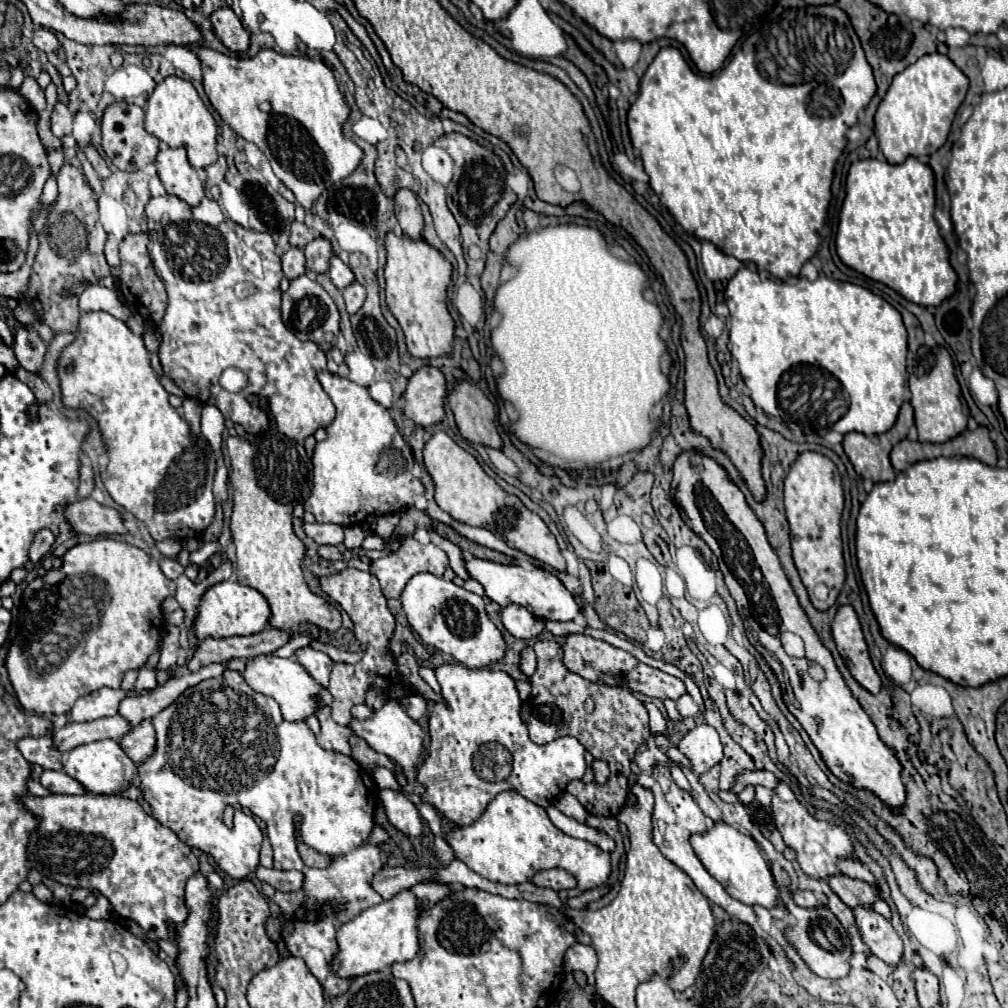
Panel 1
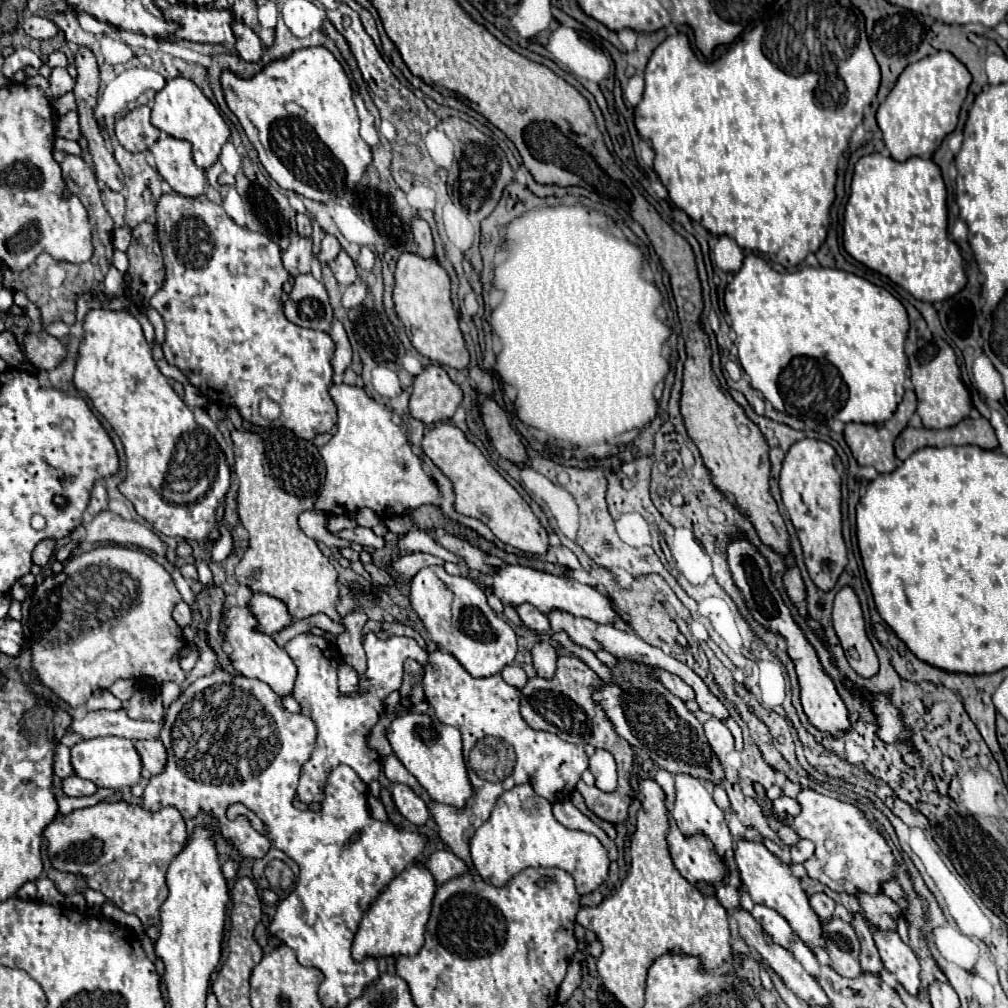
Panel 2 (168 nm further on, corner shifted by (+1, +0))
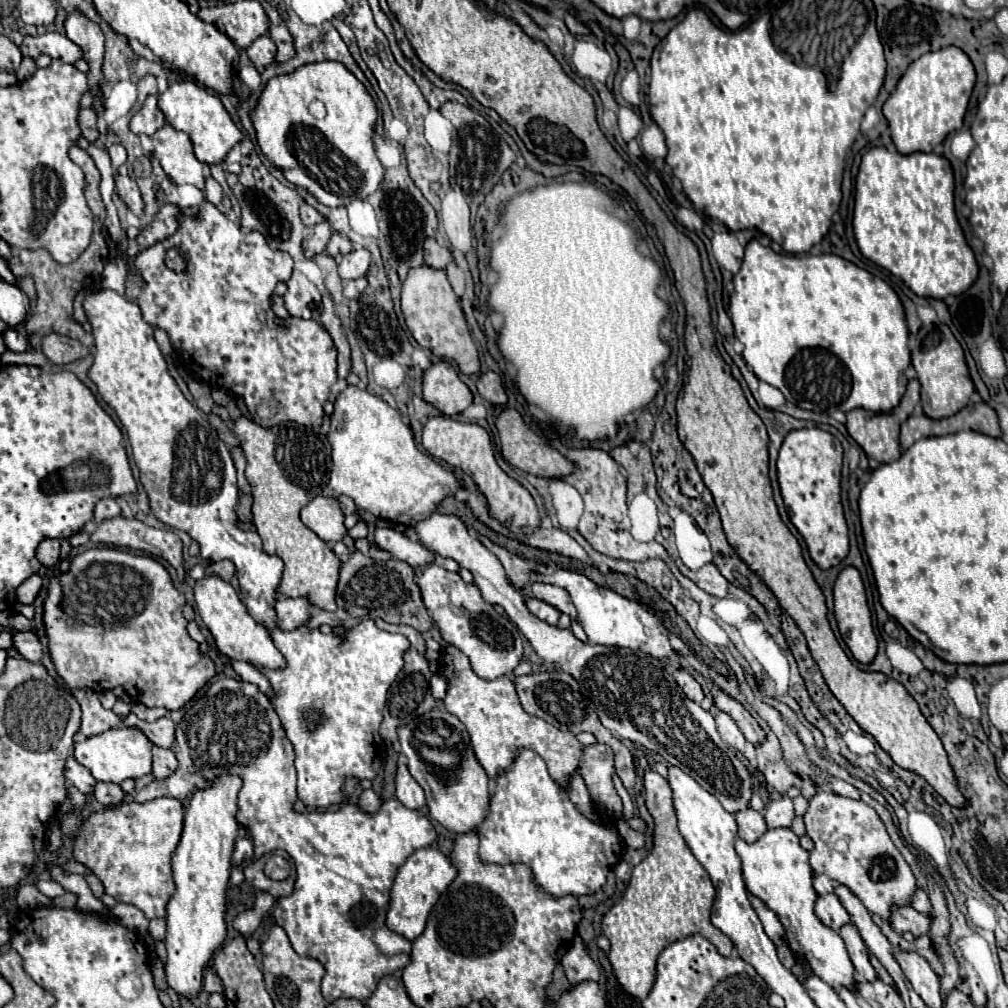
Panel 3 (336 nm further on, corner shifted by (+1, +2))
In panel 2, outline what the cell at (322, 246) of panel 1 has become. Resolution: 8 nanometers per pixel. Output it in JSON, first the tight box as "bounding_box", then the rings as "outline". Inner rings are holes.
{"bounding_box":[317,235,341,265],"outline":[[[325,235],[323,241],[321,241],[321,249],[317,253],[317,261],[321,265],[329,265],[337,257],[339,251],[341,251],[341,245],[339,245],[337,237],[335,235]]]}

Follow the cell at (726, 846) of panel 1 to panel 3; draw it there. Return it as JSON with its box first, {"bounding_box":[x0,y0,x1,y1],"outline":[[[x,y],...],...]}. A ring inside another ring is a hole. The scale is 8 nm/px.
{"bounding_box":[735,829,857,989],"outline":[[[769,829],[755,843],[745,843],[741,837],[737,837],[735,851],[741,859],[743,881],[747,889],[771,911],[775,911],[785,929],[791,931],[791,935],[787,935],[789,949],[797,953],[797,957],[805,961],[813,973],[833,989],[853,989],[857,983],[855,967],[849,959],[843,939],[837,931],[825,927],[813,913],[817,901],[817,891],[813,889],[813,869],[809,865],[809,853],[799,845],[799,837],[791,829]]]}

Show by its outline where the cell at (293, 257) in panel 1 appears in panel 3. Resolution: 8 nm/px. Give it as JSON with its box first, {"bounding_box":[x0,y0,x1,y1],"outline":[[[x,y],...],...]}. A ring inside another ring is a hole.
{"bounding_box":[303,219,331,257],"outline":[[[323,219],[319,225],[313,225],[307,229],[305,241],[303,241],[303,249],[307,257],[313,257],[317,253],[323,253],[327,243],[331,239],[331,225],[327,219]]]}

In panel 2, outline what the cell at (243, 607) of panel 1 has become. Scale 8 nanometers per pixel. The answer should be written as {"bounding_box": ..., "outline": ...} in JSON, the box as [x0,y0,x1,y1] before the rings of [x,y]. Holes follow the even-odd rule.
{"bounding_box":[249,593,291,635],"outline":[[[253,593],[249,597],[249,611],[255,615],[255,619],[259,619],[259,631],[265,635],[275,635],[291,621],[287,607],[279,599],[265,593]]]}

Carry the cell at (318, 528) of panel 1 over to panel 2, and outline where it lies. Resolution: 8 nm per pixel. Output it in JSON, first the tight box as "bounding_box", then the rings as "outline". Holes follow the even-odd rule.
{"bounding_box":[335,527,385,549],"outline":[[[355,527],[355,529],[343,529],[335,533],[341,539],[347,539],[349,543],[359,543],[363,547],[371,547],[371,549],[379,549],[385,545],[385,541],[381,537],[377,537],[371,529],[367,527]]]}

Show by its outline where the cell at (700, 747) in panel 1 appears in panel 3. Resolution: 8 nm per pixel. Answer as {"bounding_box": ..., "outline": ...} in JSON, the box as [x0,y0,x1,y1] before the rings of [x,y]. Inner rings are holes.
{"bounding_box":[715,711,747,751],"outline":[[[723,711],[717,713],[717,719],[715,721],[717,721],[717,731],[723,737],[723,741],[727,741],[737,751],[745,751],[745,743],[747,741],[743,737],[743,733],[739,731],[737,723],[727,713],[723,713]]]}

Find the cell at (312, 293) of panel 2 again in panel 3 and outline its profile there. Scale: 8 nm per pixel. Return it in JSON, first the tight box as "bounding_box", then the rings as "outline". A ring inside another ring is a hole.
{"bounding_box":[283,271,321,319],"outline":[[[293,271],[287,281],[287,293],[283,295],[285,307],[293,317],[301,319],[317,319],[321,313],[321,293],[303,273]]]}

